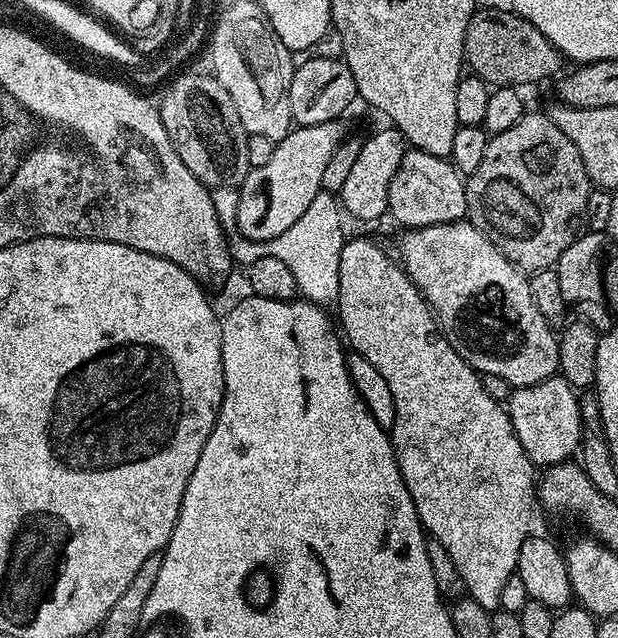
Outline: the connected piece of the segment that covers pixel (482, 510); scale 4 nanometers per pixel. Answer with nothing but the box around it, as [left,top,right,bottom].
[336,236,536,612]

